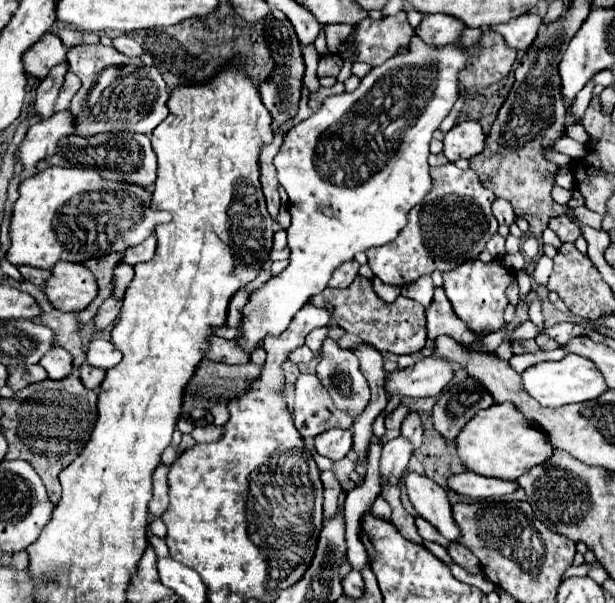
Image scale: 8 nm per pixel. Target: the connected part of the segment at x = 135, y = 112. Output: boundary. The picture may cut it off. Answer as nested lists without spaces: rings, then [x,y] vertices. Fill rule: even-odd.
[[[101,43],[73,47],[69,49],[67,59],[69,69],[81,79],[81,89],[75,93],[67,109],[75,119],[75,135],[93,137],[97,133],[133,131],[151,137],[157,123],[167,117],[165,103],[169,97],[169,87],[157,67],[147,67],[141,59],[127,57]],[[103,73],[113,73],[113,81],[99,93],[99,101],[93,103],[93,77],[103,77]]]

